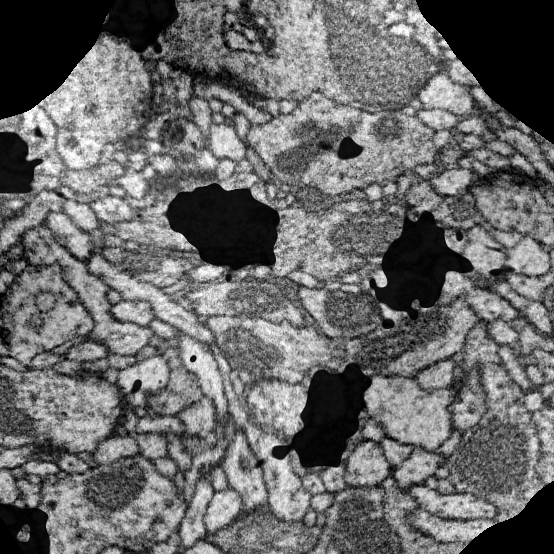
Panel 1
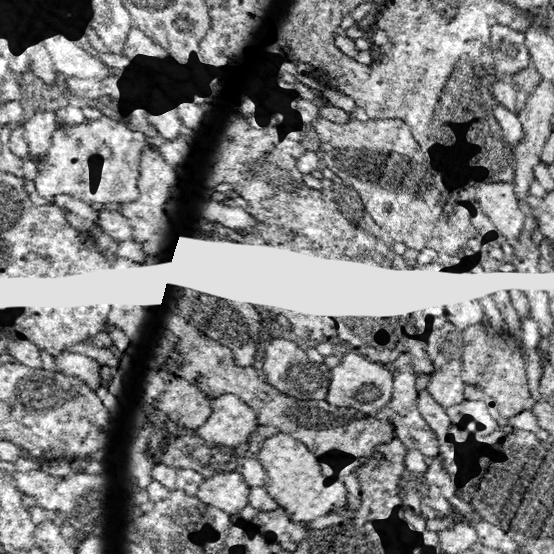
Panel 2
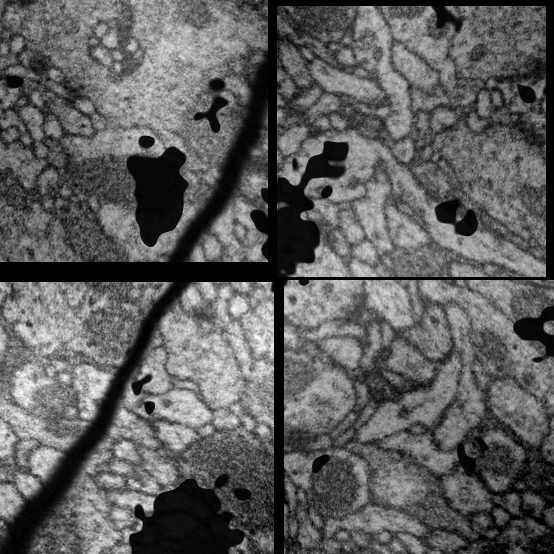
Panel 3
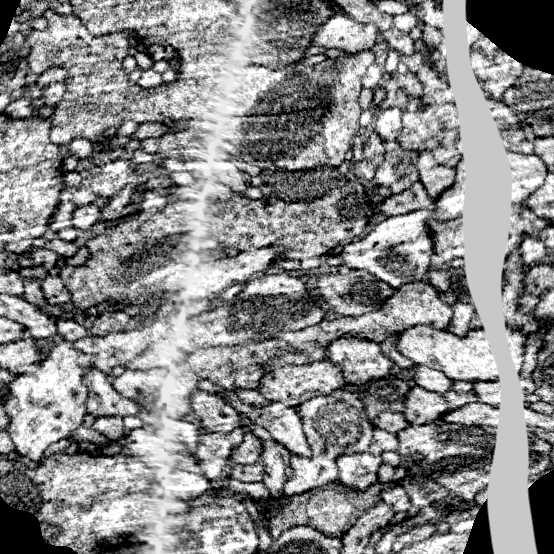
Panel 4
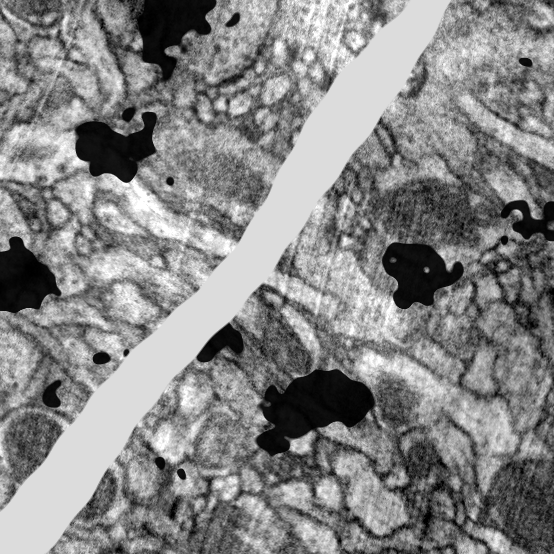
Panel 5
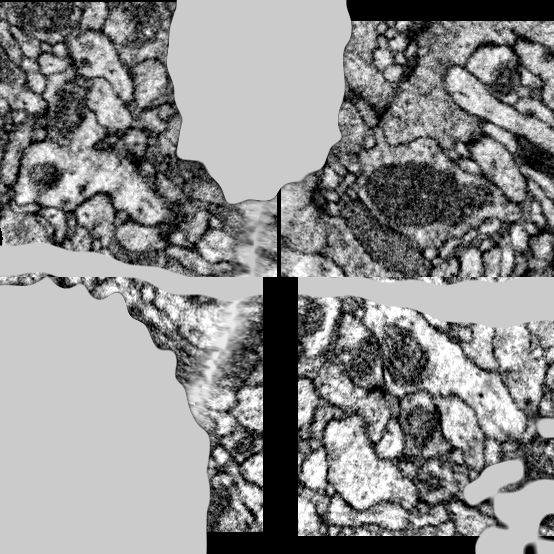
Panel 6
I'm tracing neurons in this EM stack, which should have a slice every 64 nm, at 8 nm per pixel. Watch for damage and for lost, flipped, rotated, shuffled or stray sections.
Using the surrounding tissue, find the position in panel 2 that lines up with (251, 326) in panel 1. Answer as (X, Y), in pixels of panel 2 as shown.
(185, 331)

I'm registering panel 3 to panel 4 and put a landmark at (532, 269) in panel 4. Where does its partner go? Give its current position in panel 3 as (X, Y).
(118, 461)

